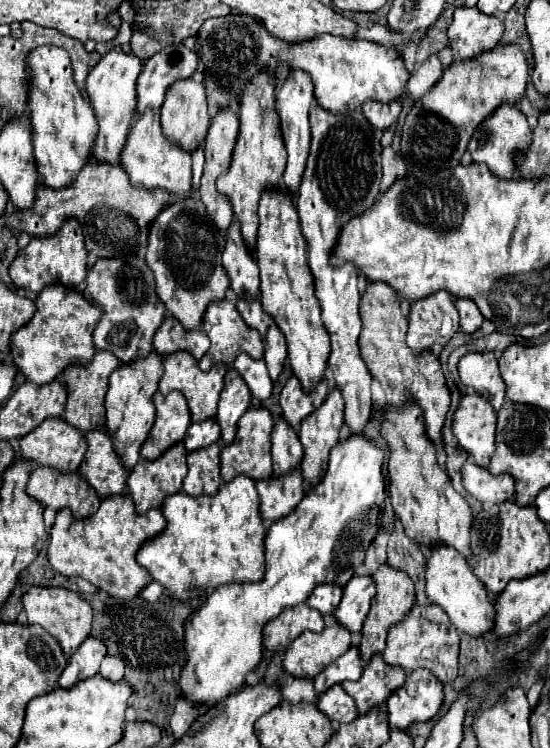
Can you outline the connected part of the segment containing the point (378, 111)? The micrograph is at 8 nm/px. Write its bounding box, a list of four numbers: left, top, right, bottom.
[362,99,402,131]

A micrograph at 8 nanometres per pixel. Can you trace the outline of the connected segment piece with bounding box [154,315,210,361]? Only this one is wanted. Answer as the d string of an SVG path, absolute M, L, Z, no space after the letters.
M172 315L164 319L158 333L154 335L154 349L162 355L168 355L174 351L188 351L194 359L200 361L200 357L206 353L208 347L210 347L210 341L204 331L188 331Z

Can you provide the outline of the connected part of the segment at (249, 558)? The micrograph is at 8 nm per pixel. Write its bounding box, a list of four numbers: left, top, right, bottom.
[136,477,264,601]

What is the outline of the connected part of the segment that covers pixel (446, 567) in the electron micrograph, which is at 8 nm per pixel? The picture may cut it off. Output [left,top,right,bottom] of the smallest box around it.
[426,545,494,635]

